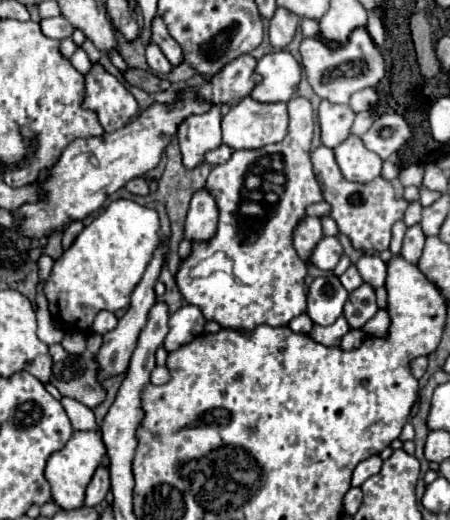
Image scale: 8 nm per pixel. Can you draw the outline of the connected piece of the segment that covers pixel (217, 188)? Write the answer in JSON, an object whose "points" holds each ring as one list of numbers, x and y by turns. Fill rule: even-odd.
{"points":[[292,98,288,102,288,114,288,136,282,142,264,146,260,150,238,150,226,164,212,168,206,188,216,196,216,204,220,210,216,234,206,242,192,242,192,254,180,262,176,274,176,284,184,300,198,306,206,320,214,320,222,328,252,332,260,324,286,326,292,318,300,316,306,310,306,262,298,258,298,252,292,246,292,232,296,224,306,216,306,206,312,202,322,202,322,192,314,178,310,162,310,142,314,130,312,106,306,98]]}

